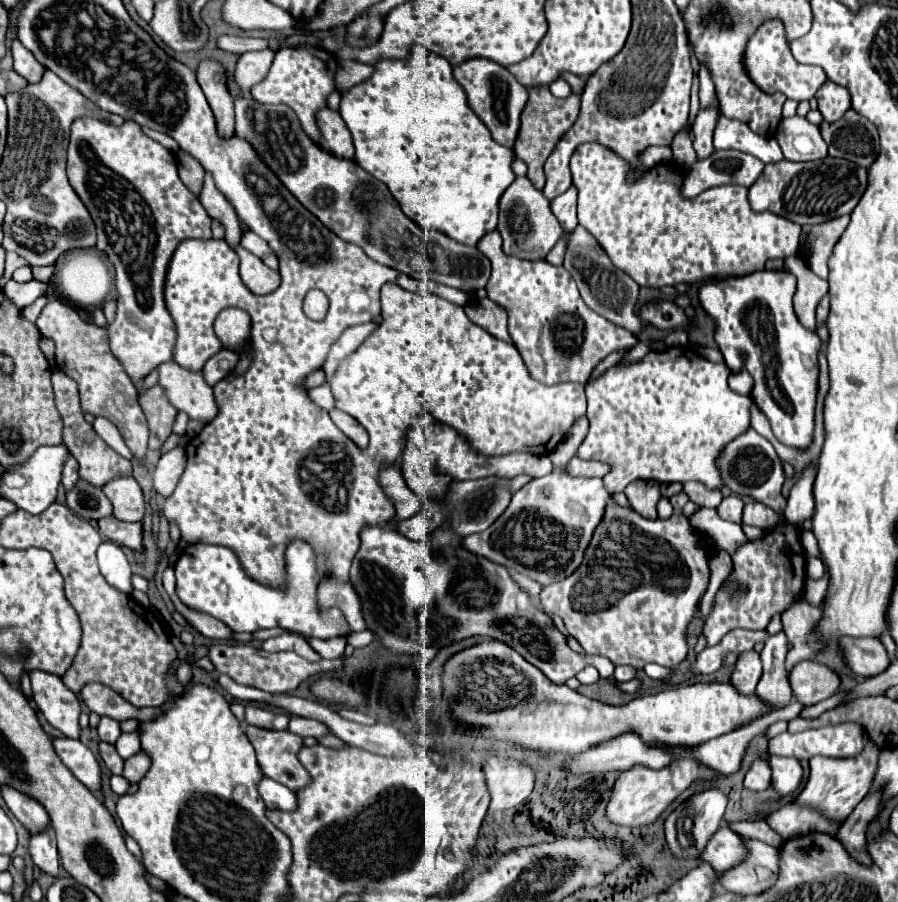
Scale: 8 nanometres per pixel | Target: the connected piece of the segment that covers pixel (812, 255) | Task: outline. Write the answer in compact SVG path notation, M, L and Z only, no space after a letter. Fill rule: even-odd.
M849 215L825 221L821 225L801 227L801 241L799 241L801 255L805 257L809 269L821 279L827 279L827 259L847 225L849 225Z

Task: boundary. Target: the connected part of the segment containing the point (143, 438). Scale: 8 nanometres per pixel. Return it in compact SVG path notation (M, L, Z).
M57 299L49 301L43 307L37 319L37 327L43 337L53 339L57 349L57 367L61 371L65 369L65 373L77 381L83 413L91 413L95 417L105 417L113 421L121 431L131 455L143 463L147 455L147 439L149 439L147 421L137 403L137 389L133 381L129 381L129 375L121 369L121 361L117 361L113 353L109 353L109 337L105 333L107 327L85 323L73 307Z

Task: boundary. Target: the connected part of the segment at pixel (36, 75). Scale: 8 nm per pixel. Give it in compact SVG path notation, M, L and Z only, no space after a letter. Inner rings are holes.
M17 39L13 41L11 51L13 51L13 61L15 61L15 71L17 71L21 77L25 77L29 83L41 81L41 77L43 77L43 73L45 73L45 67L39 65L39 61L33 57L33 53L27 51Z

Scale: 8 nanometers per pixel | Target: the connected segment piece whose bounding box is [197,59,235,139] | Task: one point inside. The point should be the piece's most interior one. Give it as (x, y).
(210, 74)

